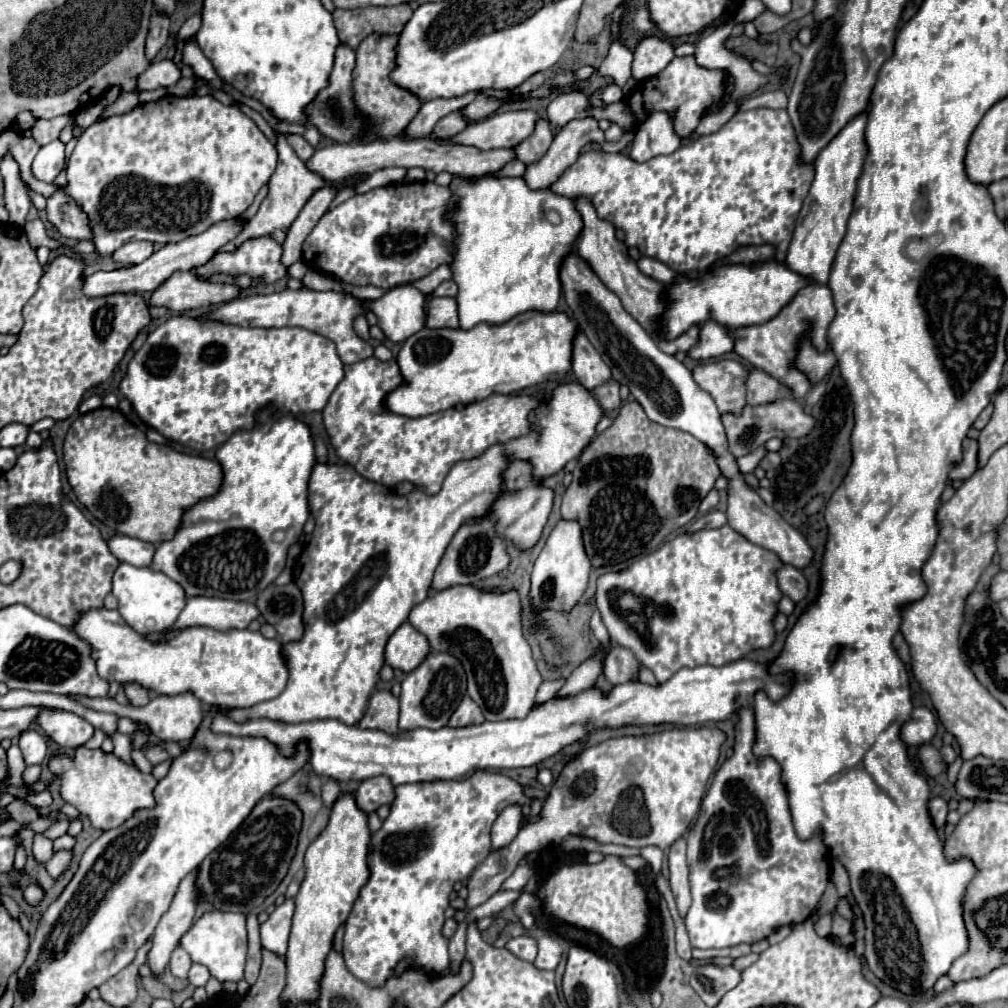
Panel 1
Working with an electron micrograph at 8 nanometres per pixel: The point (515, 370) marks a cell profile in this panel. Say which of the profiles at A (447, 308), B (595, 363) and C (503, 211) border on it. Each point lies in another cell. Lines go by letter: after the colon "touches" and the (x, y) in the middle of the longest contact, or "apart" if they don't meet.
A: touches (441, 327)
B: touches (571, 351)
C: touches (507, 320)

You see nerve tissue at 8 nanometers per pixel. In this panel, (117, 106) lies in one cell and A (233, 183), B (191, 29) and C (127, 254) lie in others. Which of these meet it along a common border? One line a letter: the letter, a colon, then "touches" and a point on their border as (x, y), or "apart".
A: touches (119, 114)
B: apart
C: apart

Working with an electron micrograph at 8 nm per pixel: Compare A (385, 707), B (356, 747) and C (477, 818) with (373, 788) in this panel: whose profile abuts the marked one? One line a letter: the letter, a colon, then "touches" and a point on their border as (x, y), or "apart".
A: apart
B: touches (380, 775)
C: touches (394, 797)

